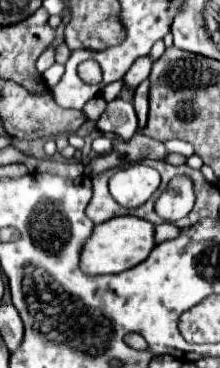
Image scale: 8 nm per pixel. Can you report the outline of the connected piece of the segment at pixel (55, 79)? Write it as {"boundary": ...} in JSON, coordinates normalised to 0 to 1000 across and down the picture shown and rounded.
{"boundary":[[[250,171],[191,201],[191,209],[218,239],[241,236],[273,220],[277,209],[286,207],[291,190],[295,185],[286,177]]]}

